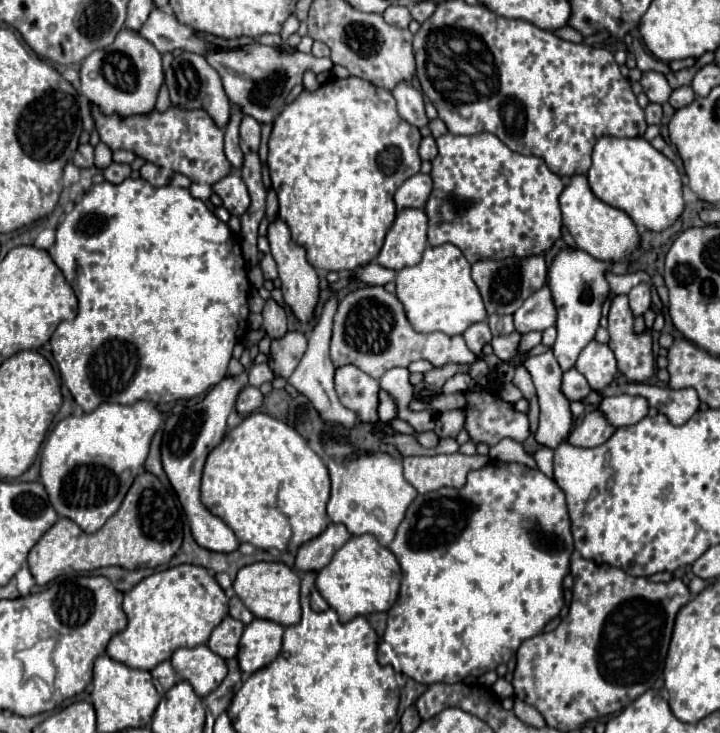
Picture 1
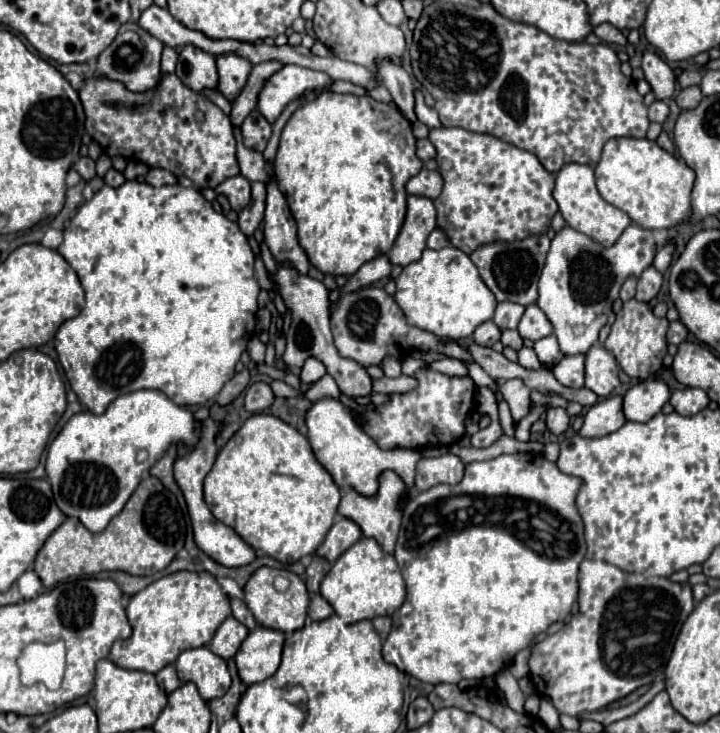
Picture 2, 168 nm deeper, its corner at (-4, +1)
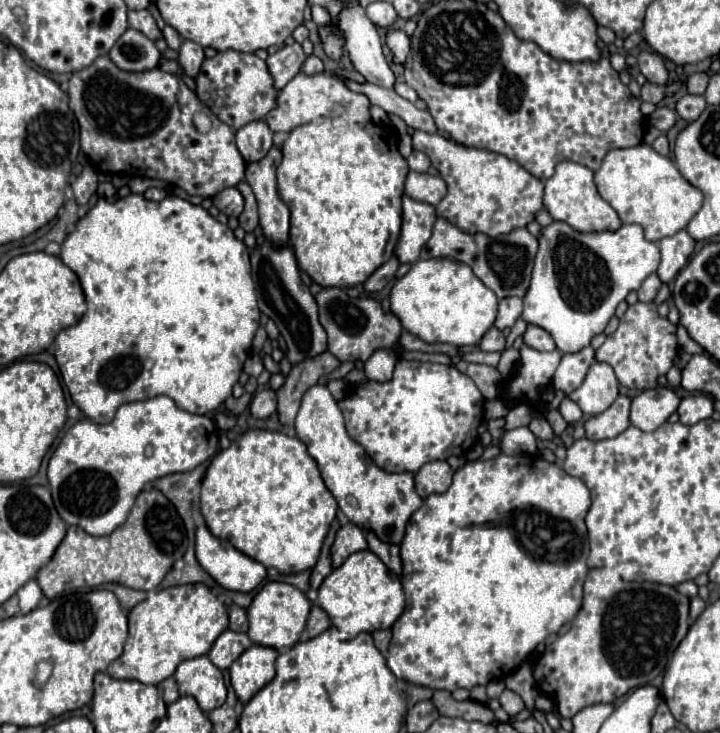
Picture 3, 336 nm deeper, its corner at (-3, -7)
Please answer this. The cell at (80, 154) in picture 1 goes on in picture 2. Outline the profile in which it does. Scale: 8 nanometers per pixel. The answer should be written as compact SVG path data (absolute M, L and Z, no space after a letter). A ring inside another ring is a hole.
M80 158L78 162L76 162L76 172L84 178L84 180L92 180L94 176L96 176L96 170L94 170L94 160L92 158Z

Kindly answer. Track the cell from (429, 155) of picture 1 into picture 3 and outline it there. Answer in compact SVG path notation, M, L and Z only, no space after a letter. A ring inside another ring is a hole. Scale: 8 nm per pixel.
M413 150L413 152L411 152L411 156L407 158L407 162L409 162L409 168L411 168L411 170L415 170L415 172L427 172L427 168L431 166L431 162L429 162L427 154L417 152L417 150Z

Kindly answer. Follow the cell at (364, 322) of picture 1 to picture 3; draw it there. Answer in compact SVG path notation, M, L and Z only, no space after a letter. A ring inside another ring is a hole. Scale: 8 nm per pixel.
M323 288L315 298L319 304L319 320L329 336L327 350L339 362L367 362L375 350L391 350L395 344L399 344L403 326L395 314L383 312L377 300L367 296L349 298L343 288Z

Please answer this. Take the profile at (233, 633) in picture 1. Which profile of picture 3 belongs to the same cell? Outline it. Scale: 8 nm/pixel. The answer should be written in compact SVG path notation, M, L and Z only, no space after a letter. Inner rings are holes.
M225 630L225 632L215 640L215 644L213 644L213 648L209 650L207 656L209 656L209 660L211 660L217 668L225 670L225 668L229 668L229 666L241 656L241 652L245 652L251 644L253 644L253 642L249 640L247 634L243 634L243 632L233 632L233 630Z

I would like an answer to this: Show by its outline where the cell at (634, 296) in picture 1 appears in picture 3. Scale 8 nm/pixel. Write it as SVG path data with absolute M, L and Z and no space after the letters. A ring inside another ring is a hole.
M651 274L651 276L641 284L641 288L637 290L639 302L653 302L655 296L657 296L657 292L659 292L659 288L661 288L661 280L657 278L657 274Z

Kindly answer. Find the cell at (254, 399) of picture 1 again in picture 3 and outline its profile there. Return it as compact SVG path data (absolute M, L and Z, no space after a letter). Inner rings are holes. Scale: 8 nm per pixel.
M263 388L263 390L255 392L249 410L251 410L253 418L267 418L269 414L273 414L277 410L277 396L275 396L275 392L271 388Z

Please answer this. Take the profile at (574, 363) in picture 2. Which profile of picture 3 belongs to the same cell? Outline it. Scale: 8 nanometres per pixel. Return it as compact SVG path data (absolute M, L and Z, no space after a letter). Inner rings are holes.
M591 346L579 350L577 354L563 354L561 364L553 376L553 386L565 394L571 394L581 386L589 366L595 360L595 352Z

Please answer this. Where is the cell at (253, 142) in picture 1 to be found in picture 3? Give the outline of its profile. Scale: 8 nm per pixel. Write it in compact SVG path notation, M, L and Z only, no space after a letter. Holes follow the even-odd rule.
M255 120L239 128L237 132L237 148L247 164L261 160L273 146L273 132L263 120Z

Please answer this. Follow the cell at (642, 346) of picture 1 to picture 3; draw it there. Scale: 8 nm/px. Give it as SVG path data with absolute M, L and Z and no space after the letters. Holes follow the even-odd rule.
M637 302L627 308L623 318L619 320L619 328L607 336L603 346L595 352L595 360L607 362L613 370L617 380L627 388L649 390L657 386L657 376L667 374L673 366L673 358L677 356L677 338L675 326L657 314L657 304Z

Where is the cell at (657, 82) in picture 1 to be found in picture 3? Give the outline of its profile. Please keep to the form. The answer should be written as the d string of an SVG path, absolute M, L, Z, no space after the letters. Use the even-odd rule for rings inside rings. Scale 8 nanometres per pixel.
M641 52L639 54L639 70L651 84L667 84L669 74L665 68L665 62L655 52Z

